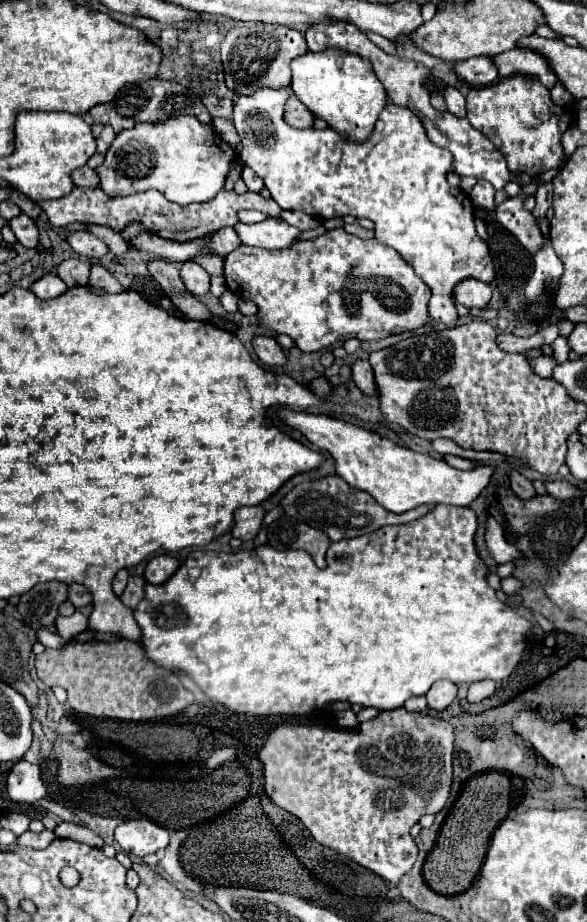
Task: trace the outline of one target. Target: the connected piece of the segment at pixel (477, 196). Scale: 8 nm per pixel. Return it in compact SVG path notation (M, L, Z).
M478 179L478 183L474 185L470 197L472 197L472 201L476 201L476 205L480 205L480 207L484 207L488 211L492 211L496 207L496 203L494 203L494 187L488 181Z

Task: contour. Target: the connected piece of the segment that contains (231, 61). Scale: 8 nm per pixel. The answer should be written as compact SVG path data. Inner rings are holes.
M256 25L230 29L220 45L226 85L238 95L252 95L256 89L286 89L290 85L290 63L294 57L308 53L304 35L294 27Z

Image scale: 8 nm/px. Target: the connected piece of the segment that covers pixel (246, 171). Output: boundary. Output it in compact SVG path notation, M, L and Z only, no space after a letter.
M242 167L242 179L244 179L244 183L246 183L246 187L250 189L250 191L254 191L254 193L258 193L262 187L264 187L264 183L262 183L262 179L250 169L250 167Z

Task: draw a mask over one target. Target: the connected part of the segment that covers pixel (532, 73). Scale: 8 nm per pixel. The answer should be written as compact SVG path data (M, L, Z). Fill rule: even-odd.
M510 49L494 57L494 63L498 65L500 77L510 77L510 75L526 75L542 81L546 87L554 87L558 77L554 77L554 71L550 65L546 65L544 57L538 57L538 53L528 51L528 49Z

